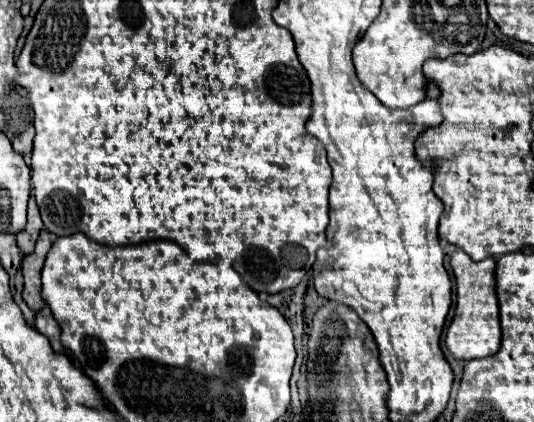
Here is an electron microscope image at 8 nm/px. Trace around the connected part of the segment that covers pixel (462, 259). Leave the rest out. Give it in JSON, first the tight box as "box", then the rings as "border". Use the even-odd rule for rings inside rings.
{"box":[446,250,502,360],"border":[[[456,250],[452,254],[450,264],[456,276],[458,302],[456,302],[456,314],[446,332],[446,348],[454,354],[454,358],[460,358],[460,360],[492,356],[498,352],[500,338],[502,338],[500,320],[498,320],[498,298],[496,298],[496,286],[494,286],[496,260],[486,258],[482,262],[474,262],[470,260],[466,252]]]}

